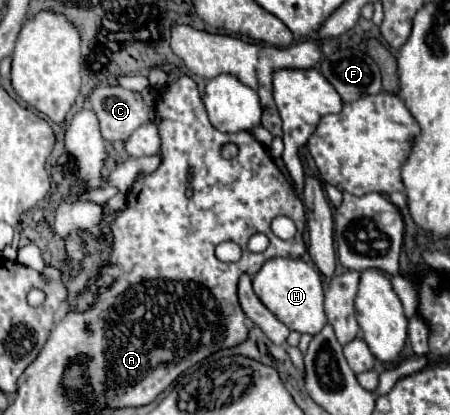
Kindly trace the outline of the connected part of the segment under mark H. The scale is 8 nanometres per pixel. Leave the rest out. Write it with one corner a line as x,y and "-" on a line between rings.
270,259
252,279
258,299
292,331
316,335
326,325
324,285
320,271
302,259

